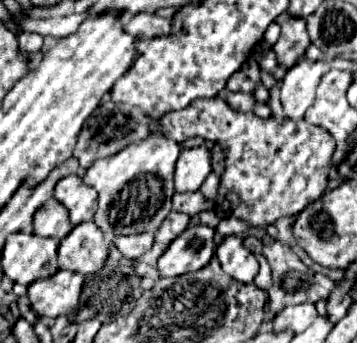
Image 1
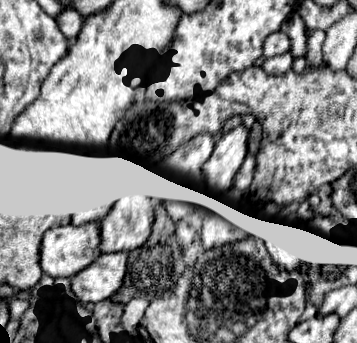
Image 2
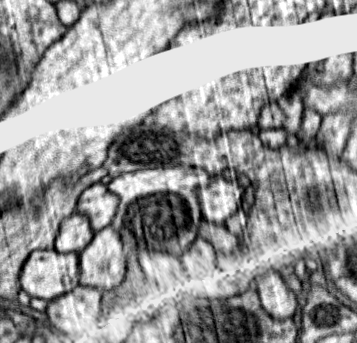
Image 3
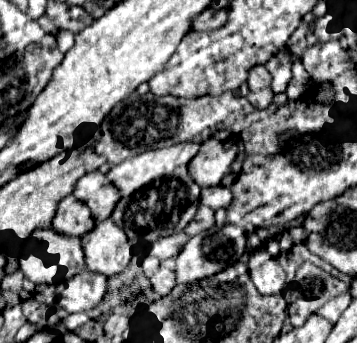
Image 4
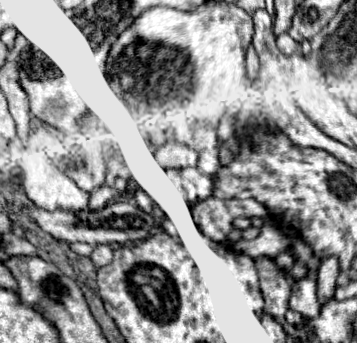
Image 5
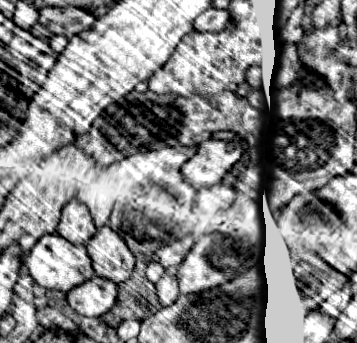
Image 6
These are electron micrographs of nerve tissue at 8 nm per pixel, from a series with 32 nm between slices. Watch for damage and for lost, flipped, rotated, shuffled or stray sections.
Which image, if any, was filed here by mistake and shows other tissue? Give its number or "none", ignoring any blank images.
5

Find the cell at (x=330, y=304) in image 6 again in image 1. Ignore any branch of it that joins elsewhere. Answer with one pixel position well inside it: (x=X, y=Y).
(x=297, y=319)

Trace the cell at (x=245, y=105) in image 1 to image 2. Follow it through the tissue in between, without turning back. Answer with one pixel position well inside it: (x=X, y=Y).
(x=279, y=65)

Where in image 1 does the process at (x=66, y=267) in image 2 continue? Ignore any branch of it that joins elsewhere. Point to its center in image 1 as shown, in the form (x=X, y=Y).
(x=27, y=259)

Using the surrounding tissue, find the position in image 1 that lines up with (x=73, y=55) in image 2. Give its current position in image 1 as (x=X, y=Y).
(x=37, y=71)

